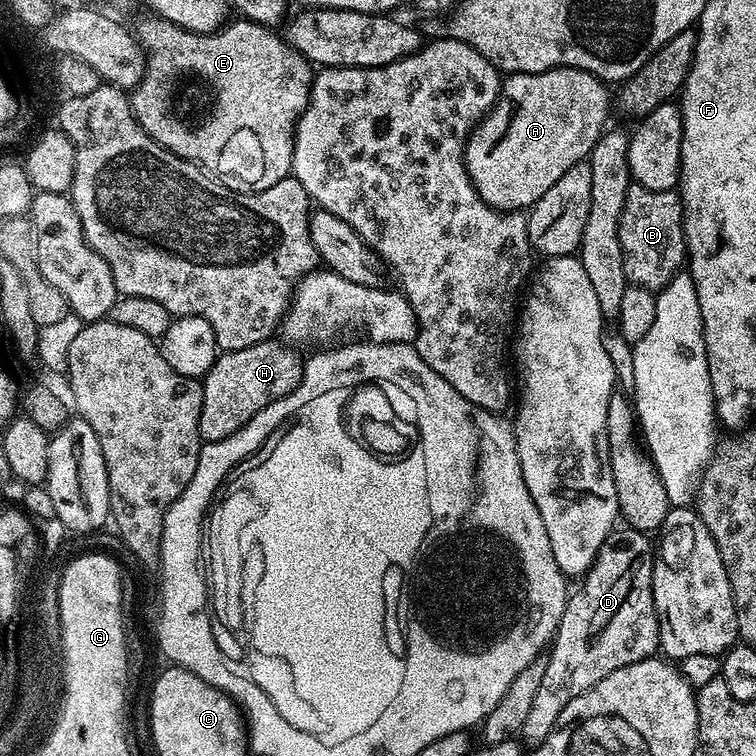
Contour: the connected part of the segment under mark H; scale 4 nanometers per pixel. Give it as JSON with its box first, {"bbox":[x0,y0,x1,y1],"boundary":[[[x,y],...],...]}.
{"bbox":[201,338,304,441],"boundary":[[[272,338],[261,344],[246,346],[246,350],[220,352],[214,366],[210,366],[210,370],[202,378],[201,441],[221,440],[234,434],[242,426],[246,426],[246,422],[250,422],[250,418],[254,418],[258,410],[295,390],[303,373],[304,360],[301,353]]]}

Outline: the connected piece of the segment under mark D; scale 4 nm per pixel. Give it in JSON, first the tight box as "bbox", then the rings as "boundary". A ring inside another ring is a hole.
{"bbox":[519,526,660,745],"boundary":[[[627,526],[621,529],[606,538],[591,570],[583,577],[584,585],[568,597],[556,635],[550,641],[546,674],[542,674],[542,683],[519,733],[525,745],[541,744],[556,728],[558,714],[578,694],[602,682],[606,674],[657,655],[660,623],[652,593],[654,544],[645,533]]]}

